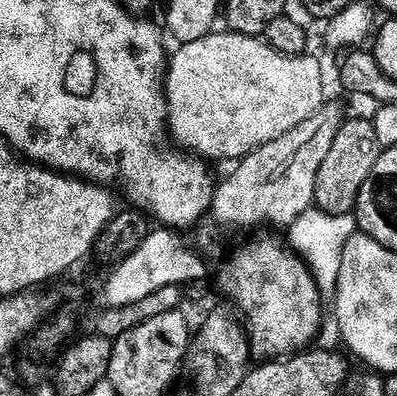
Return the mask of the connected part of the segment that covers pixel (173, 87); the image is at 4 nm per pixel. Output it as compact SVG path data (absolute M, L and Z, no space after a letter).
M212 31L208 37L202 37L188 45L180 44L179 50L170 58L165 69L167 120L174 140L184 150L212 162L235 163L263 144L309 120L320 109L325 101L323 69L319 66L318 59L311 57L312 55L290 57L269 48L266 41L258 36L232 31L219 32Z

